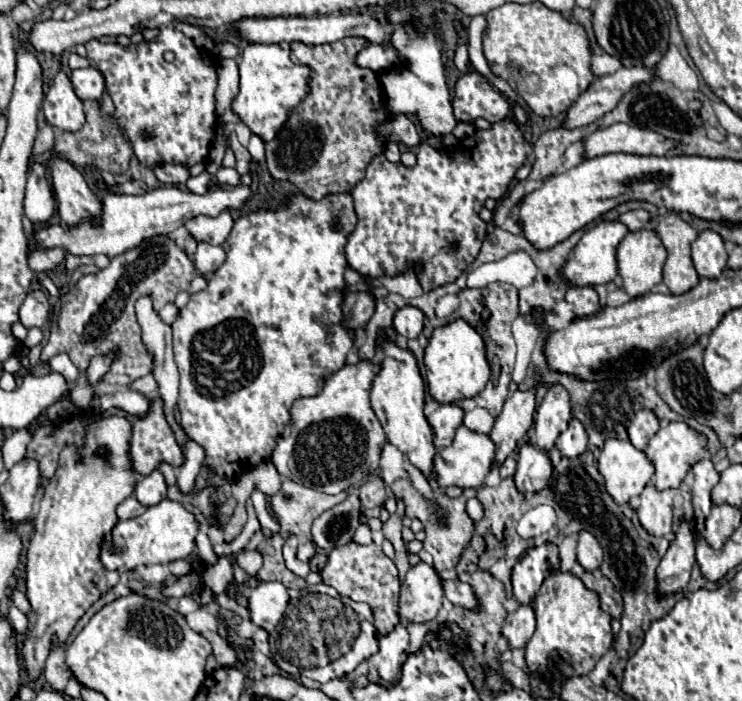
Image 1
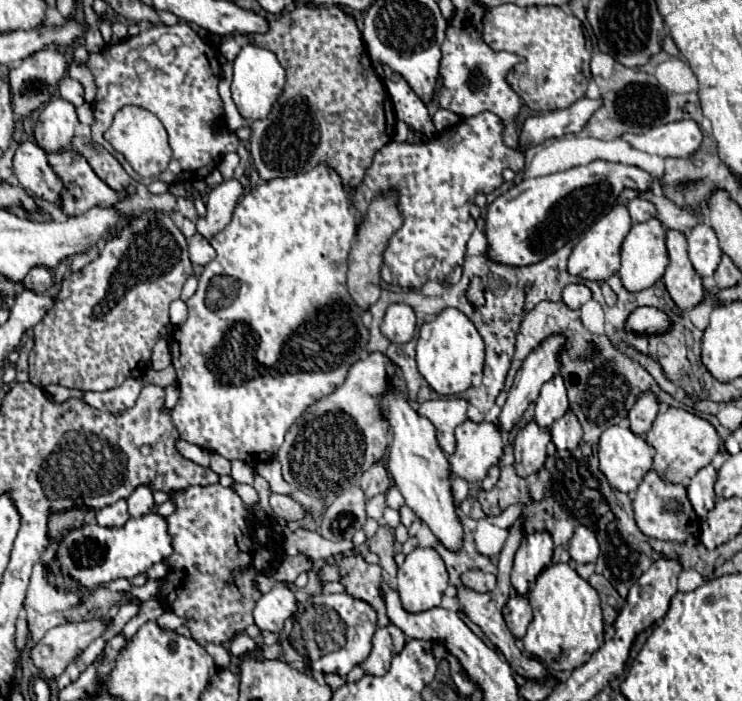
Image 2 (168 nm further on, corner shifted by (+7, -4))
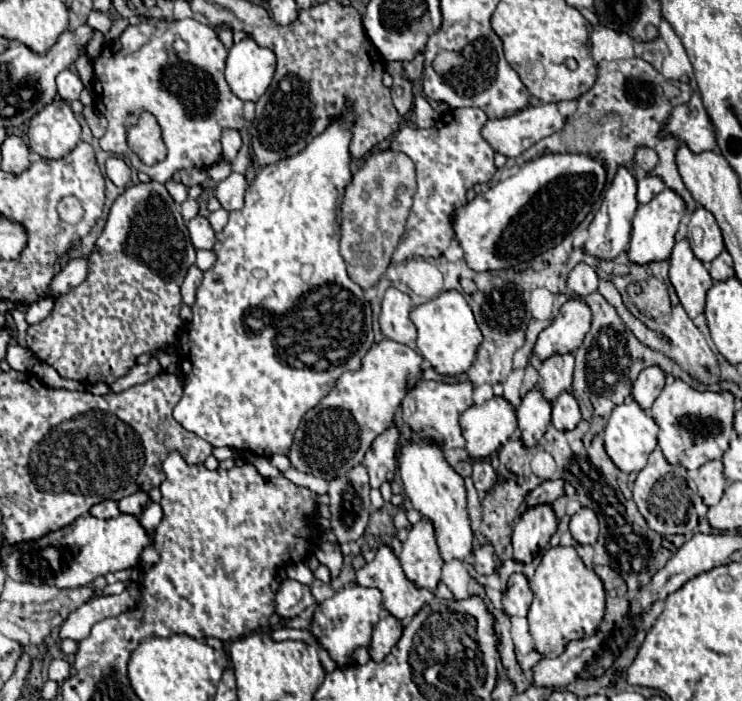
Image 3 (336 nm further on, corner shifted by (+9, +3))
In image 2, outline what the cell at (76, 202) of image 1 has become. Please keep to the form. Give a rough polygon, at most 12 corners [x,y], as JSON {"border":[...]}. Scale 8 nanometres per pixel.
{"border":[[25,141],[15,177],[37,199],[61,207],[61,177],[47,153]]}

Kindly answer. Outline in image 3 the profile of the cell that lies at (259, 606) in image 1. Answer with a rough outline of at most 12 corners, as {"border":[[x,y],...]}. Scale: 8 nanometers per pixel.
{"border":[[287,578],[275,594],[277,614],[295,618],[317,600],[307,584]]}

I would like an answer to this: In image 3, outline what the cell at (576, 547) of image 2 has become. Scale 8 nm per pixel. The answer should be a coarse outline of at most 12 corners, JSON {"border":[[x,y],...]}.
{"border":[[591,508],[571,516],[569,530],[579,544],[595,544],[599,520]]}

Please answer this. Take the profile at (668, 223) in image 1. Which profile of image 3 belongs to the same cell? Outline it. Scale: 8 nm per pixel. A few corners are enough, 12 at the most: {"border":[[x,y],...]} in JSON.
{"border":[[677,240],[669,280],[685,312],[705,310],[713,280],[693,254]]}

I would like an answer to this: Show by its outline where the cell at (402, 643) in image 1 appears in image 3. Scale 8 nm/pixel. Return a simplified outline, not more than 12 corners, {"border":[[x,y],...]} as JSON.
{"border":[[385,614],[373,630],[371,658],[381,662],[397,644],[403,624]]}

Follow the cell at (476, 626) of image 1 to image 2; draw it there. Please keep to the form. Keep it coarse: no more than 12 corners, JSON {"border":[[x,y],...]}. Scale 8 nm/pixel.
{"border":[[463,573],[461,583],[477,593],[495,589],[493,573]]}

